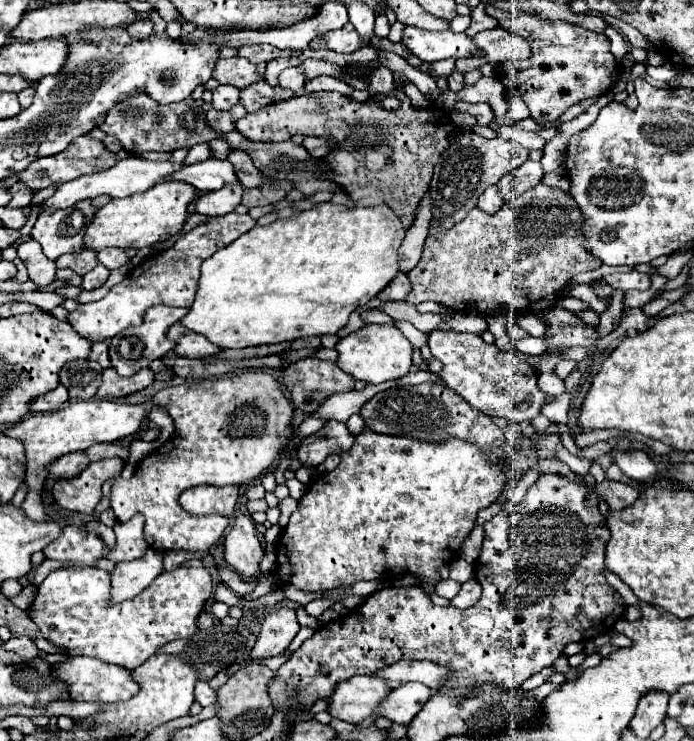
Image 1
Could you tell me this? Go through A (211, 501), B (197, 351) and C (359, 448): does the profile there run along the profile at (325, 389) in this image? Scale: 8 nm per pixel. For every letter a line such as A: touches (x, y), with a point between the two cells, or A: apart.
A: apart
B: apart
C: apart

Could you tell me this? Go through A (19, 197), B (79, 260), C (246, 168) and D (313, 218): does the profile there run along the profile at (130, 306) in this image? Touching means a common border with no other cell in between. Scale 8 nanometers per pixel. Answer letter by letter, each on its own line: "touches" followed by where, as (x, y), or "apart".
A: apart
B: apart
C: apart
D: touches (211, 256)

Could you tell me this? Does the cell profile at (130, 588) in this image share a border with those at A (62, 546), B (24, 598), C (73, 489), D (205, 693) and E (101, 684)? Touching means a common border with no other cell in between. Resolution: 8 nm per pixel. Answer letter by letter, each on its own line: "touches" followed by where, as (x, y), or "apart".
A: touches (133, 596)
B: apart
C: touches (156, 549)
D: apart
E: apart

